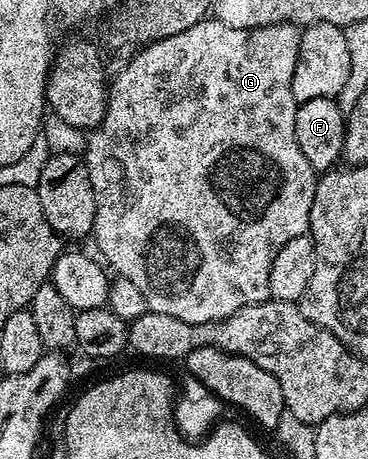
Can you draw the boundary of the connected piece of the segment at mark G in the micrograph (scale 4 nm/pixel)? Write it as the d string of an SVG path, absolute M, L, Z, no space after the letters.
M206 17L191 25L191 29L175 33L175 37L160 39L140 48L134 54L137 56L114 79L112 76L105 116L98 127L88 132L83 152L97 206L91 239L101 250L100 258L110 268L113 266L120 278L131 281L139 293L143 293L149 310L167 313L167 317L179 317L179 321L188 323L214 323L231 317L247 305L265 303L271 297L271 261L275 261L279 249L283 249L291 237L308 232L311 201L315 201L319 175L311 169L307 157L303 157L295 138L297 102L291 93L291 77L295 73L295 61L299 61L301 32L302 28L295 23L231 29L231 25L223 25L216 17Z

